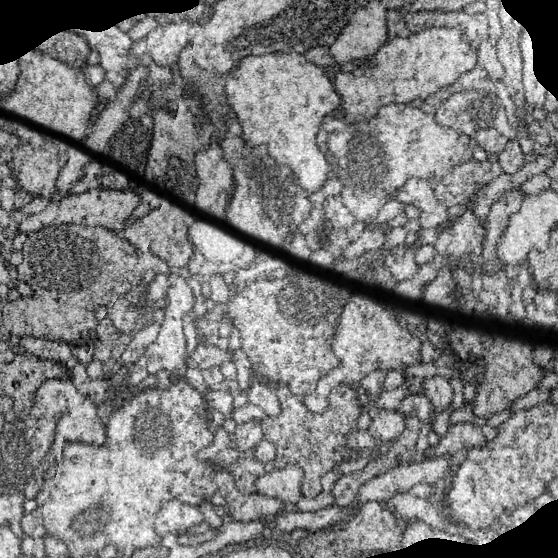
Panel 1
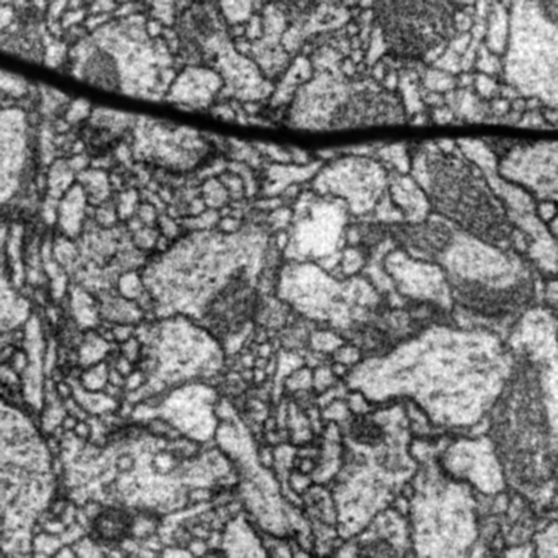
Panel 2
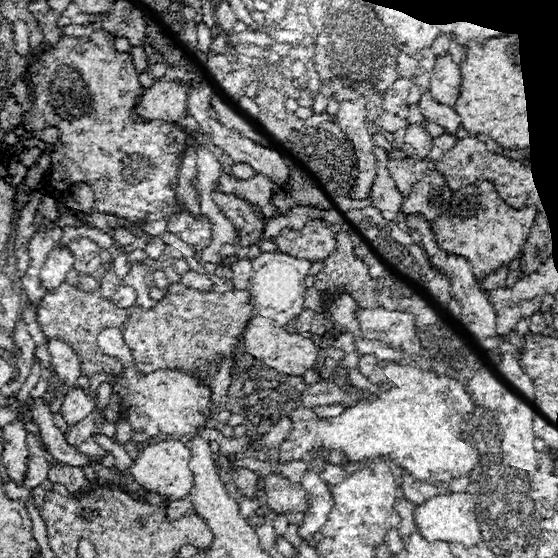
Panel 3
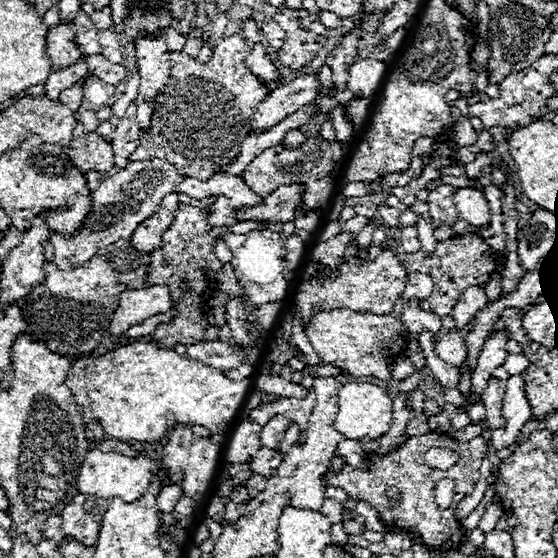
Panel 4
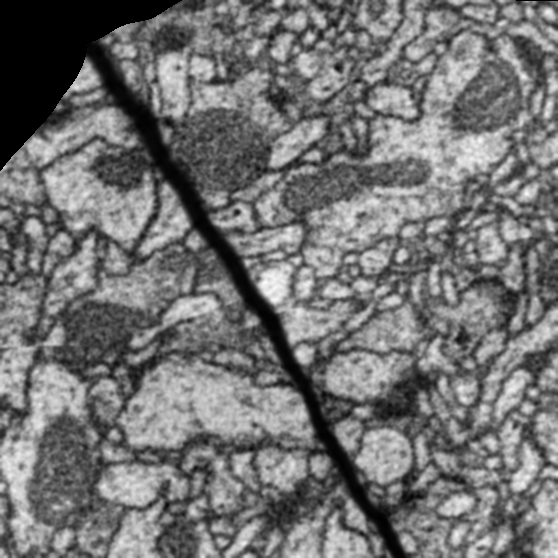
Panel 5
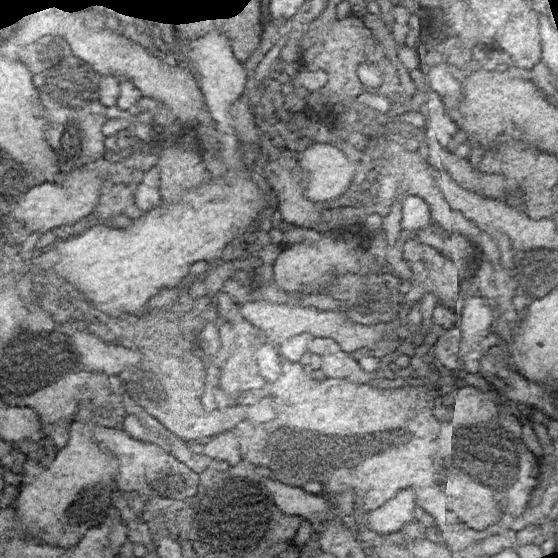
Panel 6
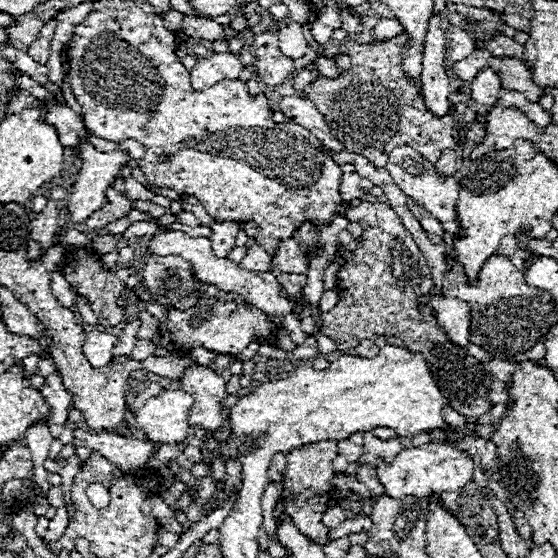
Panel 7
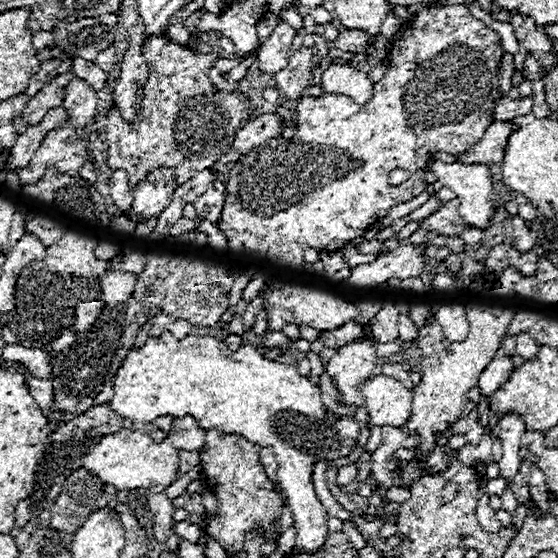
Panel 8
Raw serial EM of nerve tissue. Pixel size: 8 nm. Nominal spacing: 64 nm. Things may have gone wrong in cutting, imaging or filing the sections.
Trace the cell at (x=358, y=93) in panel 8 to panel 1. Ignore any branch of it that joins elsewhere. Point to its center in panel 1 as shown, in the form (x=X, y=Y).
(x=79, y=418)

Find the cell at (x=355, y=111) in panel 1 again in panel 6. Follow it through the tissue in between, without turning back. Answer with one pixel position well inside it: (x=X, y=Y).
(x=14, y=119)

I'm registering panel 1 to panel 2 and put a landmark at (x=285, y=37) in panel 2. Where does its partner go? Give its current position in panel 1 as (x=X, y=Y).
(x=5, y=365)

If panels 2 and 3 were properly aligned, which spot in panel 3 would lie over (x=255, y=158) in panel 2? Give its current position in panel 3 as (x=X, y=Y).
(x=215, y=212)

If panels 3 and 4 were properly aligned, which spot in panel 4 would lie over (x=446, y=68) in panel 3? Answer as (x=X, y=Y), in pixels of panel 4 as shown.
(x=64, y=23)

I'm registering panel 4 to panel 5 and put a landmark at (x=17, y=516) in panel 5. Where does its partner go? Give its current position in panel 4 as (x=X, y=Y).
(x=5, y=506)

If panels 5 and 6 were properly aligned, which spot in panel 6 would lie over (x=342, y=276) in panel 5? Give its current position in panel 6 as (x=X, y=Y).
(x=306, y=360)

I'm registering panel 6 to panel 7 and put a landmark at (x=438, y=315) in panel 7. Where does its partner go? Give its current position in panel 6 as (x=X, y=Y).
(x=102, y=349)

